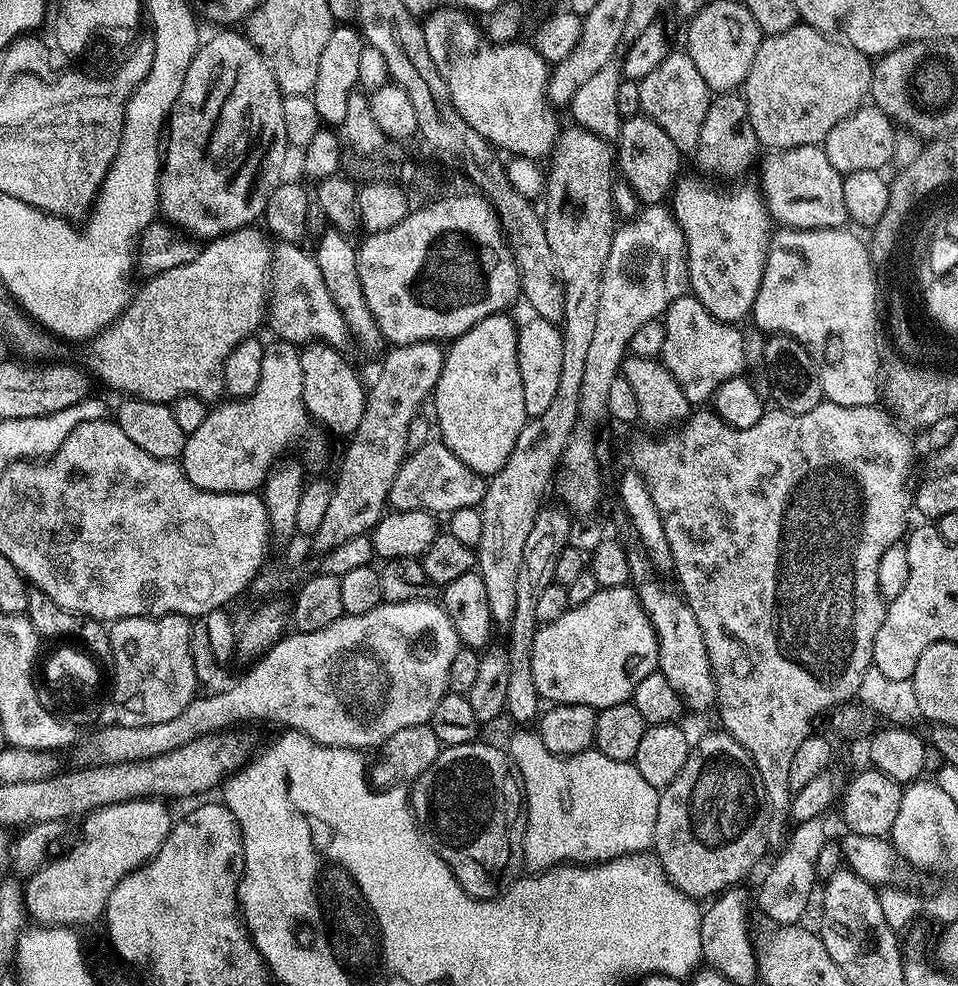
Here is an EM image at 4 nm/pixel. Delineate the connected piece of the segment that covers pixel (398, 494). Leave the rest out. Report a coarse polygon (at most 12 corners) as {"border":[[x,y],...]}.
{"border":[[448,448],[405,455],[395,511],[451,514],[479,505],[485,477]]}

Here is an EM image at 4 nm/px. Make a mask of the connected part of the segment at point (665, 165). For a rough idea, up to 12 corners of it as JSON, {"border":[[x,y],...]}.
{"border":[[629,116],[614,160],[637,201],[669,199],[682,153],[666,130]]}

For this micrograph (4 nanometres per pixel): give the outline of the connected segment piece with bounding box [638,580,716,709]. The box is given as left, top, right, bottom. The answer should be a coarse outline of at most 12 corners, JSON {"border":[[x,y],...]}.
{"border":[[654,580],[639,585],[658,671],[689,709],[716,683],[698,618]]}

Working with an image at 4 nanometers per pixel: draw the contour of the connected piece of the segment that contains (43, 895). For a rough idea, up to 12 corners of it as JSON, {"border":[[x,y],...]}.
{"border":[[163,799],[83,817],[80,845],[24,884],[44,926],[99,921],[122,878],[158,854]]}

